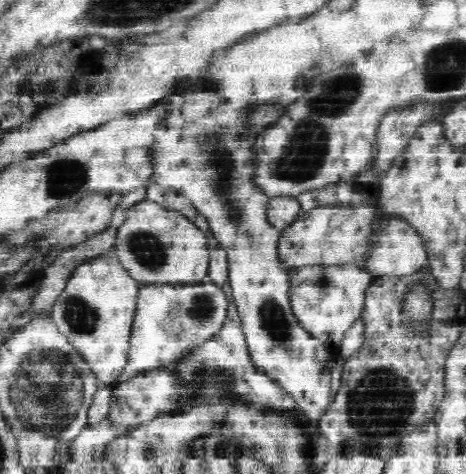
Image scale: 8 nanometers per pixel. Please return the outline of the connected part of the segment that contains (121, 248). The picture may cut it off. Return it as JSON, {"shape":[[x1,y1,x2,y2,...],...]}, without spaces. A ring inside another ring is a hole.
{"shape":[[143,199,126,210,122,225,116,229,114,253,120,263,141,284,152,282,192,283,204,281,208,274,208,249,190,249,188,247,176,247,168,245,168,241,162,241,160,235,152,235,148,221,152,215,166,211,166,206,151,199]]}

